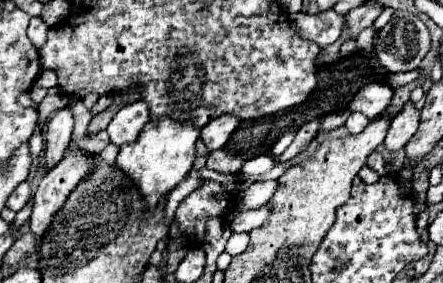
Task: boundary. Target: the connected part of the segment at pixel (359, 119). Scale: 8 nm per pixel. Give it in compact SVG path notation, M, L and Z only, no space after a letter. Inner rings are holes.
M352 112L350 116L348 116L348 120L346 120L346 128L348 128L348 132L350 134L358 134L360 130L364 130L366 128L366 122L368 122L368 118L364 116L364 114L358 114L358 112Z

